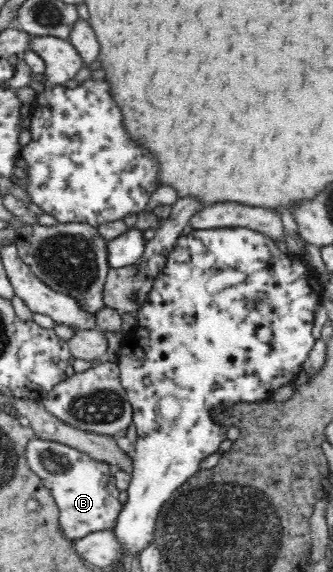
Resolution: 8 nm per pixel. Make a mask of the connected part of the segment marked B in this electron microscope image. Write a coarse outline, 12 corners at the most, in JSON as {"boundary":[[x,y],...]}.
{"boundary":[[37,437],[26,462],[54,497],[63,536],[113,530],[109,463]]}

